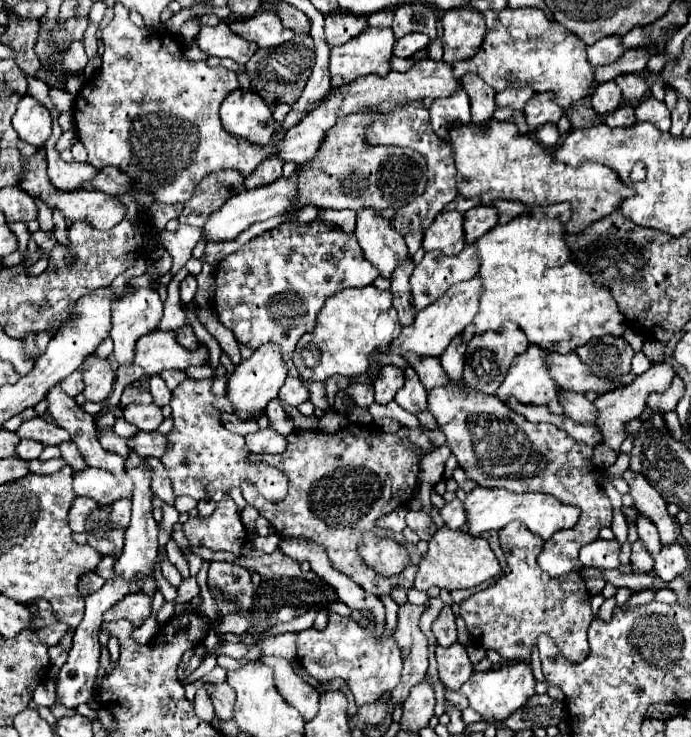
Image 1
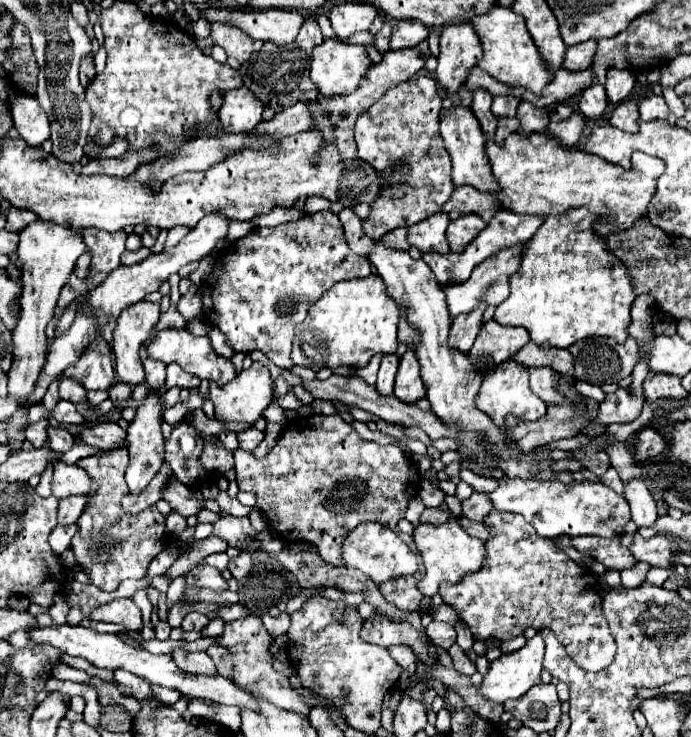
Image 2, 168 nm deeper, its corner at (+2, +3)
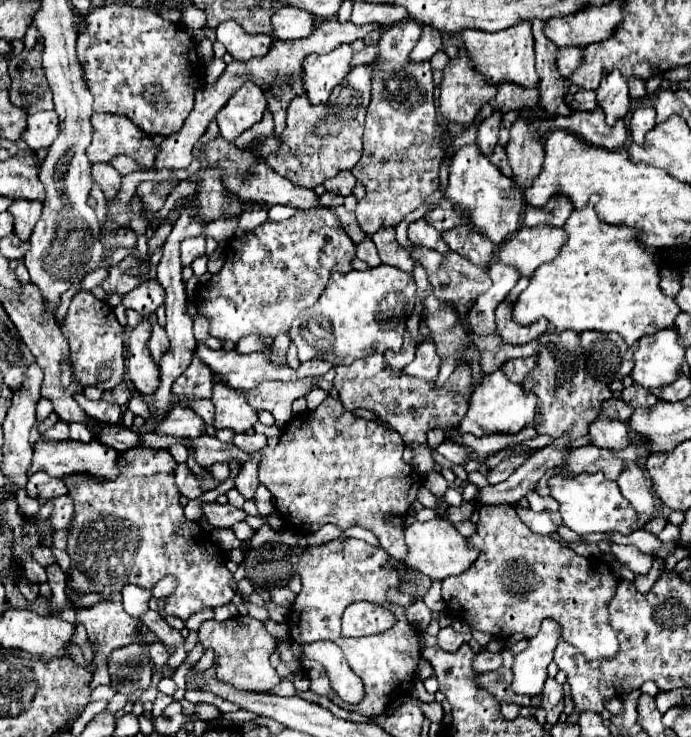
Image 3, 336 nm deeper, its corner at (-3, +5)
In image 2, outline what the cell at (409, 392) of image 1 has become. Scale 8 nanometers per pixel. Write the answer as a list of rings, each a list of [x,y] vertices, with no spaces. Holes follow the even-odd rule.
[[[405,352],[399,362],[399,372],[395,380],[395,392],[393,392],[401,402],[415,404],[425,396],[425,384],[419,376],[419,364],[415,352]]]

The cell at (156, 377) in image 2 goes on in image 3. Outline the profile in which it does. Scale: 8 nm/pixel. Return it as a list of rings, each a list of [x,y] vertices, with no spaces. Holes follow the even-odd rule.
[[[150,314],[154,318],[154,330],[152,330],[152,336],[150,336],[150,342],[148,342],[148,350],[152,354],[152,360],[158,364],[160,358],[166,354],[168,350],[168,338],[166,338],[166,332],[162,326],[158,326],[156,322],[156,314]]]

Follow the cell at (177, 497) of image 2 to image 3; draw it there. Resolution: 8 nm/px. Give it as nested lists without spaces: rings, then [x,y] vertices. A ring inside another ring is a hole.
[[[204,502],[202,504],[202,516],[208,518],[208,522],[216,528],[228,528],[240,520],[244,520],[244,510],[238,510],[230,504],[218,504],[218,502]]]

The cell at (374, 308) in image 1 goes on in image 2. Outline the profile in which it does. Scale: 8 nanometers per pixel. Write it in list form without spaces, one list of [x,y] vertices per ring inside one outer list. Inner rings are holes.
[[[377,274],[337,282],[311,308],[307,318],[295,328],[291,360],[309,366],[315,372],[323,366],[367,366],[375,354],[393,354],[397,350],[399,310],[387,294],[385,282]]]

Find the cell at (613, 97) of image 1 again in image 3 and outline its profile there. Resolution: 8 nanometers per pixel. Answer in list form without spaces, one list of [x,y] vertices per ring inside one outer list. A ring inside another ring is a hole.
[[[578,90],[578,92],[574,94],[572,106],[574,106],[574,110],[596,110],[600,104],[598,104],[596,92],[590,92],[590,90]]]

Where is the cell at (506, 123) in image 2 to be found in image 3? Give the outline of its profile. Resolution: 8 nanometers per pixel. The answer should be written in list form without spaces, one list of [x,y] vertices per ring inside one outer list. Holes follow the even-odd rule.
[[[498,144],[498,146],[494,148],[494,152],[492,152],[490,160],[494,160],[506,176],[510,176],[510,174],[512,174],[512,168],[510,168],[510,164],[508,164],[508,154],[506,154],[506,148],[504,148],[504,146],[500,146],[500,144]]]

